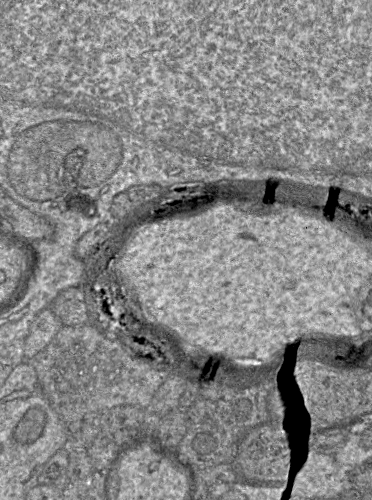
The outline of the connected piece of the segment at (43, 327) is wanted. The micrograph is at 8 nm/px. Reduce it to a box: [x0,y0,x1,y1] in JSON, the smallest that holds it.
[25,308,62,359]

